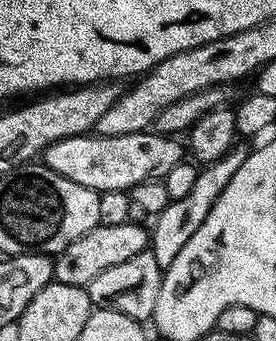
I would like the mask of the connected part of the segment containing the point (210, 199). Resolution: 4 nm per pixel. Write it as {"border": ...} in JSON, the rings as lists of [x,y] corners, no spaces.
{"border":[[[236,143],[220,159],[203,164],[198,170],[192,191],[188,191],[188,195],[184,195],[184,199],[171,201],[168,207],[164,207],[164,211],[160,211],[153,218],[154,229],[152,225],[149,230],[148,251],[152,255],[156,255],[156,263],[160,263],[160,267],[164,271],[169,270],[172,259],[176,259],[180,255],[180,251],[186,249],[188,242],[192,241],[197,233],[202,232],[204,219],[208,219],[210,212],[216,208],[224,187],[234,184],[236,171],[242,169],[244,159],[248,159],[248,155],[252,152],[251,146],[246,145],[249,144]]]}

